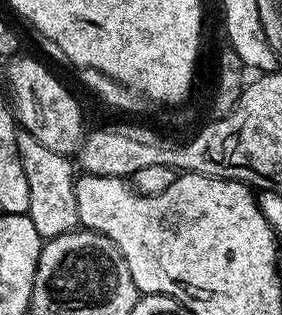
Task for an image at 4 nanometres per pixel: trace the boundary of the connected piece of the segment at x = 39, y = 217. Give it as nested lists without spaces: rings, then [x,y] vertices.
[[[25,131],[17,135],[16,145],[30,190],[30,206],[26,215],[34,222],[34,230],[38,230],[44,240],[52,240],[58,234],[73,231],[80,224],[76,197],[77,177],[72,176],[73,161],[62,154],[54,154],[54,150],[46,150],[46,146],[38,142],[38,138]]]

